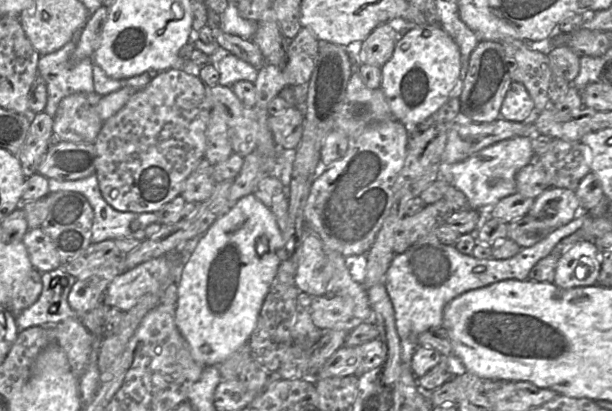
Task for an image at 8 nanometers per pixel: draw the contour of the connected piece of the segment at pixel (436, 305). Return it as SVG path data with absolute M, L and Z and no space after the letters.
M579 210L577 218L560 228L554 229L546 238L535 245L521 248L519 253L509 259L478 259L472 255L462 254L454 246L442 244L435 235L434 230L420 238L405 252L394 255L386 274L385 286L394 308L396 329L401 342L401 362L404 367L405 365L411 367L412 357L419 347L417 343L418 336L431 328L442 327L444 307L452 299L467 291L486 287L500 281L508 279L527 280L530 270L541 259L549 256L561 240L580 229L587 218L587 213Z

